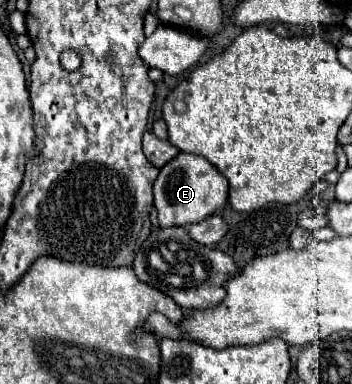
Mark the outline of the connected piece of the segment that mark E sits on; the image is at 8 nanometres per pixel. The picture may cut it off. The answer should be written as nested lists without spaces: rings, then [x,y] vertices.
[[[178,153],[160,169],[154,181],[154,207],[162,227],[186,227],[208,219],[228,203],[228,179],[204,157],[194,153]]]

